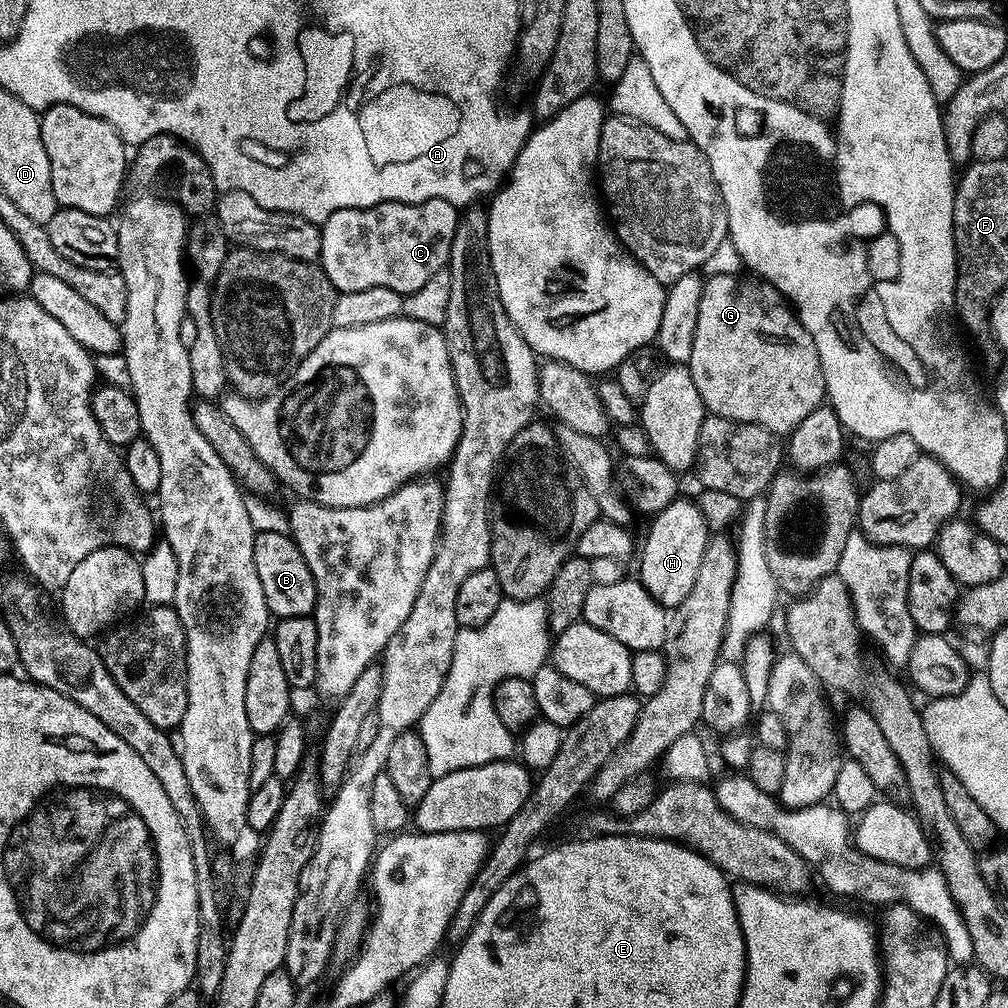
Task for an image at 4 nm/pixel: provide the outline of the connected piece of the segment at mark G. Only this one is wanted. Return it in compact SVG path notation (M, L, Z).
M720 272L704 280L694 344L686 367L711 415L757 424L777 434L792 433L806 414L821 407L826 400L824 375L814 338L810 338L808 331L800 325L799 316L783 294L768 280L761 280L755 274L731 276Z

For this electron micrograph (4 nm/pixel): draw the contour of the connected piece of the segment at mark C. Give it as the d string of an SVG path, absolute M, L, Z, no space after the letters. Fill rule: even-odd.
M395 200L369 208L339 208L320 228L318 263L337 293L386 286L386 290L407 294L419 290L432 275L438 274L438 270L448 268L457 219L457 208L445 200L427 200L421 204L403 204Z

